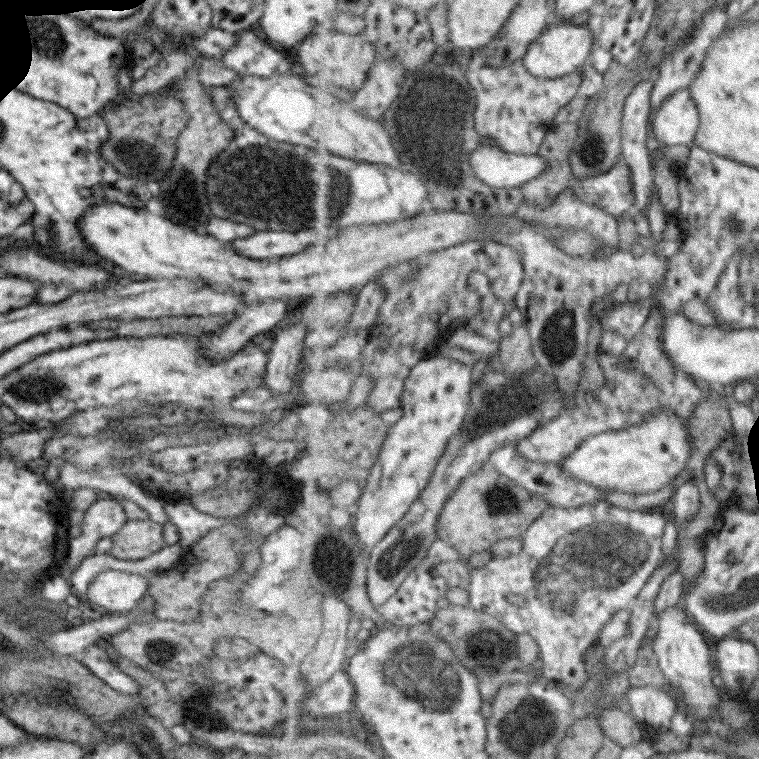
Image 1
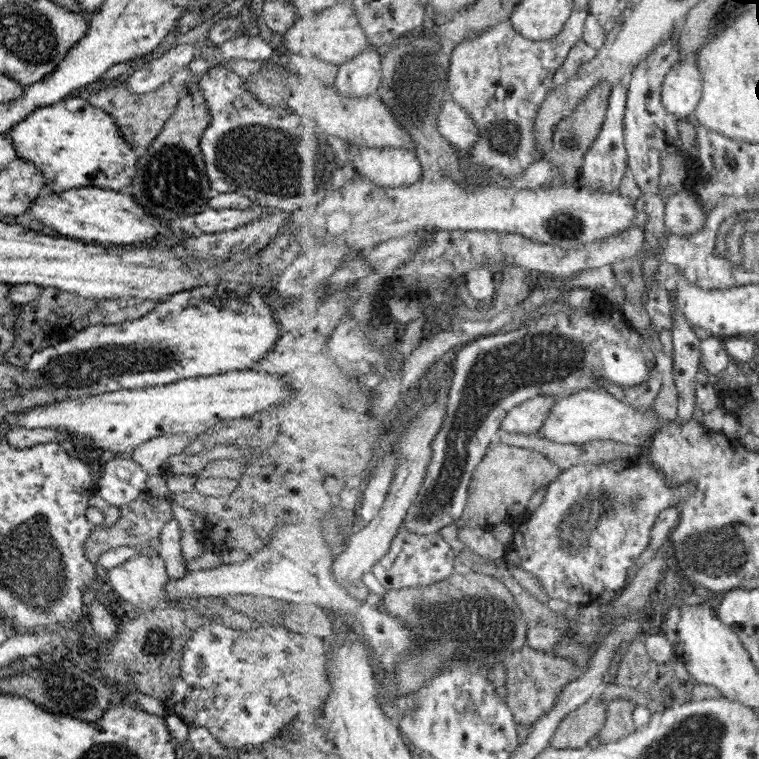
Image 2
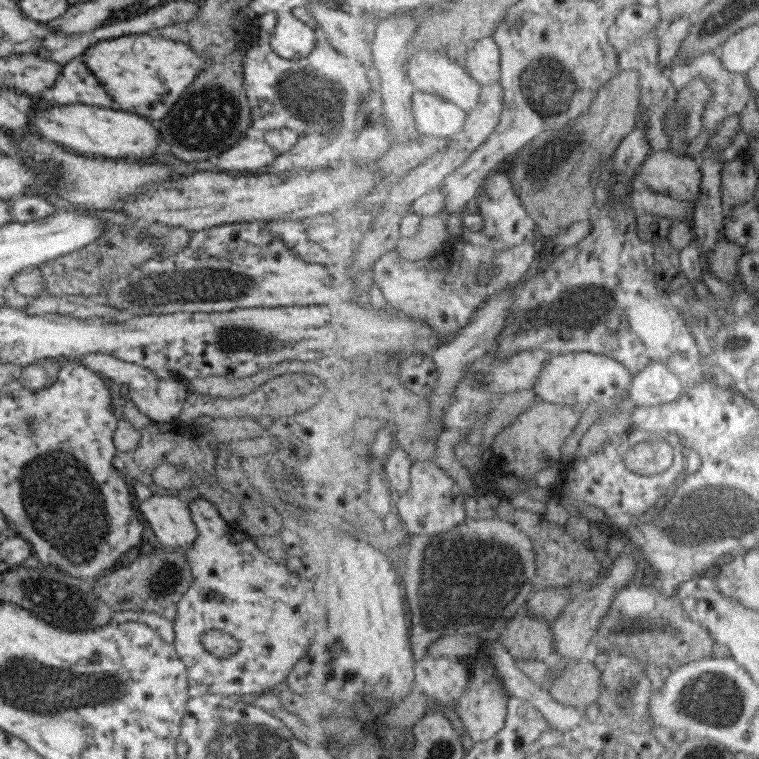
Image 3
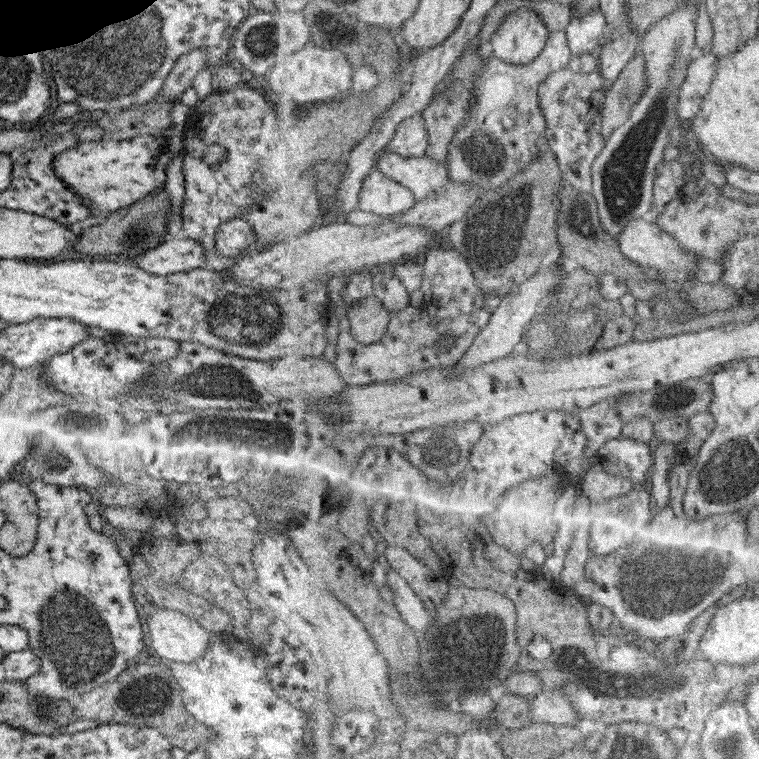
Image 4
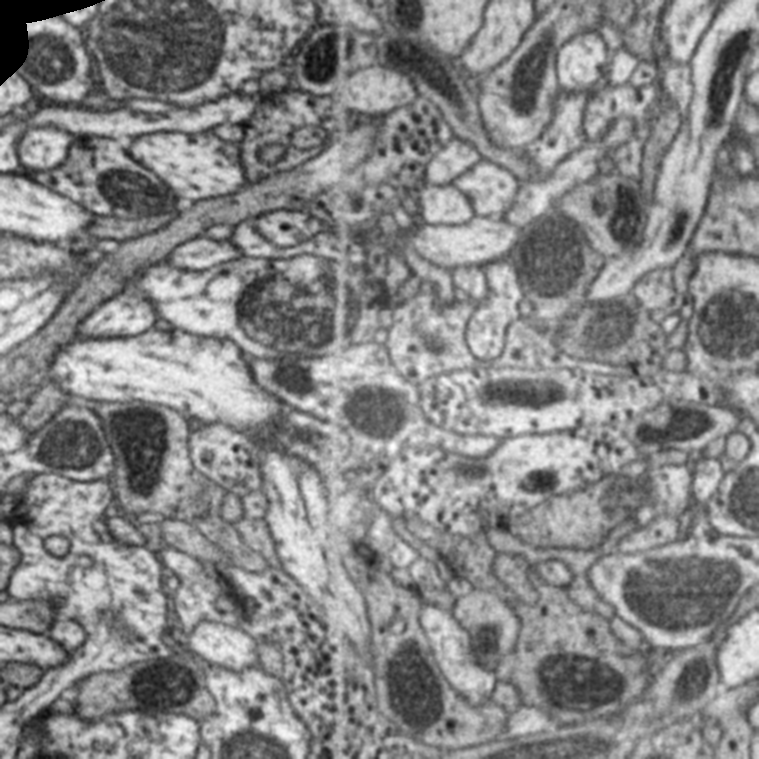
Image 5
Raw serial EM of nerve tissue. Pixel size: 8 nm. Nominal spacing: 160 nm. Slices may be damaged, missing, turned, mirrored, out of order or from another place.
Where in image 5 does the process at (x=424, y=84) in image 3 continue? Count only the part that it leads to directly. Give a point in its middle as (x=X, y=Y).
(x=493, y=189)

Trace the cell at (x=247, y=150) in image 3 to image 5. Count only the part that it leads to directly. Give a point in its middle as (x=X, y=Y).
(x=200, y=254)

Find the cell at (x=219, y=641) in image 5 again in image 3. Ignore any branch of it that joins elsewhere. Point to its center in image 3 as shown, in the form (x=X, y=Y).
(x=169, y=518)

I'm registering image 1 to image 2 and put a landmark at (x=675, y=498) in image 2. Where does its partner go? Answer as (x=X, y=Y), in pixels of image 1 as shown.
(x=675, y=552)

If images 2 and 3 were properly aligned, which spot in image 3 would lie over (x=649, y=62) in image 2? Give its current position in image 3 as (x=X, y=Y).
(x=696, y=20)

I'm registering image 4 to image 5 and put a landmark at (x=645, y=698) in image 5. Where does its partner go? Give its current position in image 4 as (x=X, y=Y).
(x=621, y=691)

